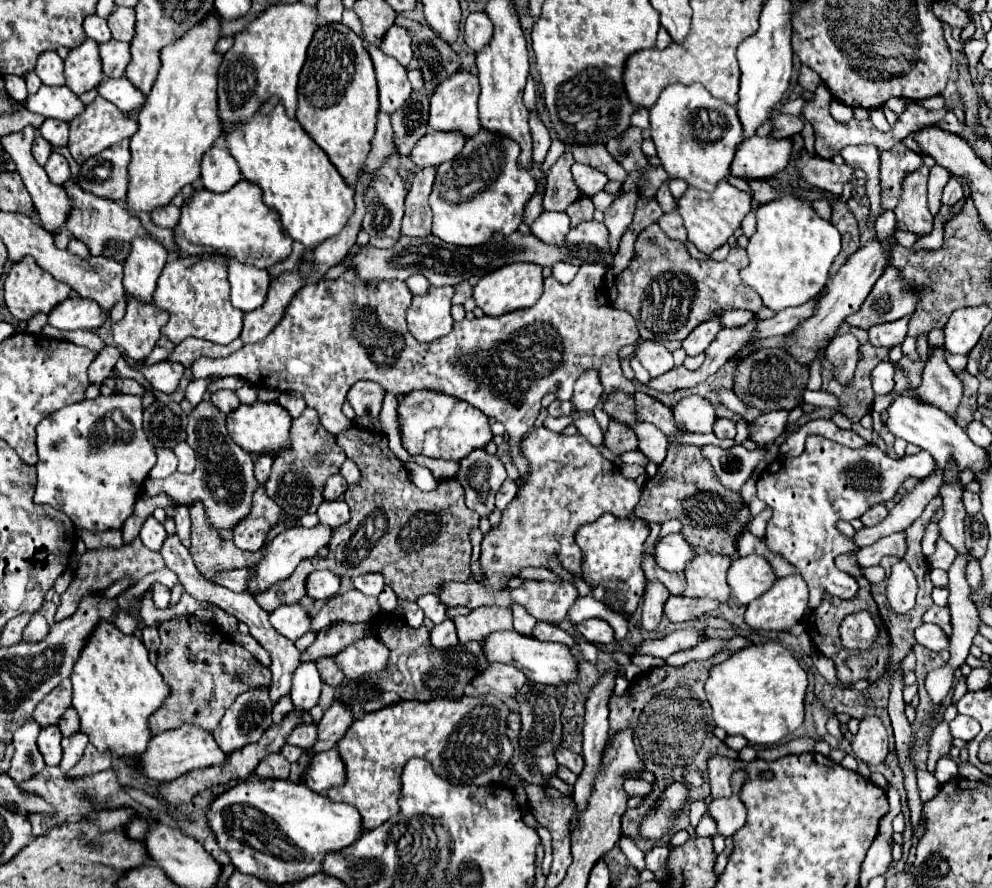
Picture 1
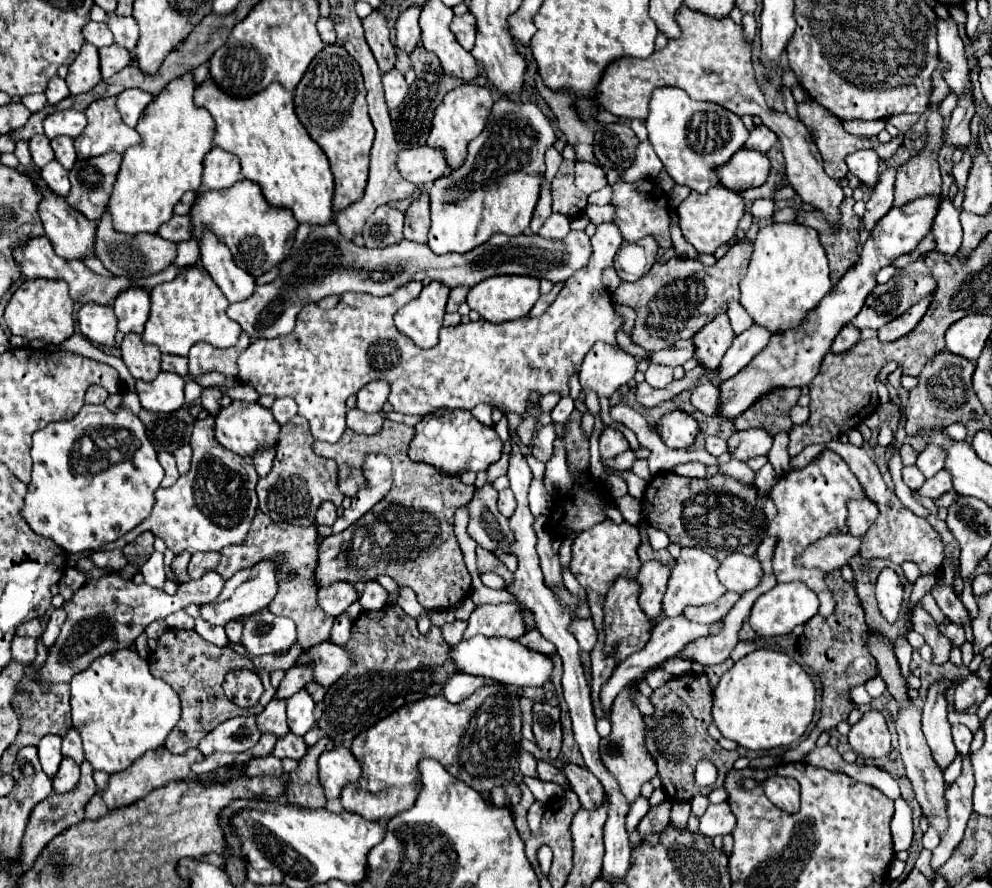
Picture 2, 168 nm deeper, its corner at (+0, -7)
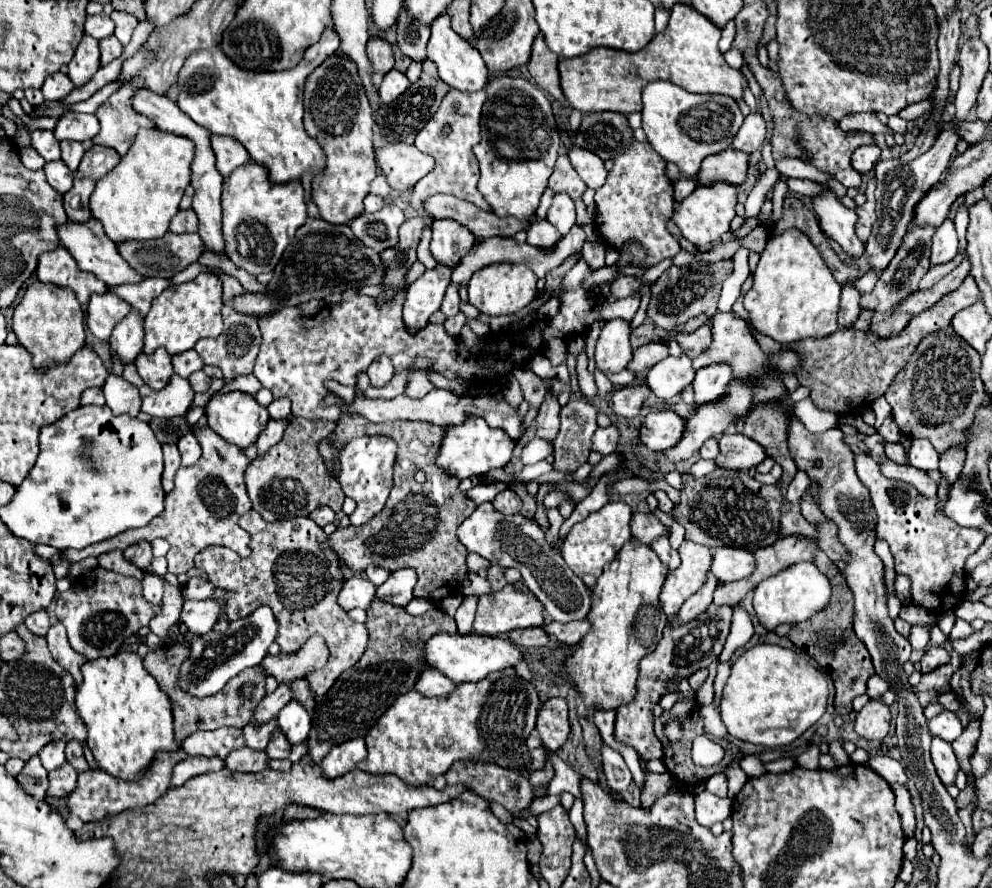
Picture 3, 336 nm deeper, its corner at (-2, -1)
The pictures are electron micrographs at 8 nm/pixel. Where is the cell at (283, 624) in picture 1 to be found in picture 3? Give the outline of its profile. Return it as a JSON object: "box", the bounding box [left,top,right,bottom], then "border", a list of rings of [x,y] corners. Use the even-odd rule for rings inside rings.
{"box":[180,605,278,697],"border":[[[266,605],[258,607],[252,615],[244,619],[230,621],[230,627],[224,633],[208,631],[206,635],[202,635],[198,641],[192,643],[192,655],[180,667],[182,689],[198,697],[218,693],[228,683],[228,679],[238,675],[242,669],[258,665],[268,653],[268,647],[276,641],[276,635],[278,635],[278,619]]]}

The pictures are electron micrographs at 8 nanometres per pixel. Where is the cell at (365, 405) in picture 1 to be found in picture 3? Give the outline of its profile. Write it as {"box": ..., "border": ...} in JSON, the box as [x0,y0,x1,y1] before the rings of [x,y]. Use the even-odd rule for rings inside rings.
{"box":[368,357,394,387],"border":[[[378,357],[374,359],[374,363],[368,367],[368,377],[370,377],[370,385],[372,387],[384,387],[392,381],[394,375],[394,367],[390,363],[388,357]]]}

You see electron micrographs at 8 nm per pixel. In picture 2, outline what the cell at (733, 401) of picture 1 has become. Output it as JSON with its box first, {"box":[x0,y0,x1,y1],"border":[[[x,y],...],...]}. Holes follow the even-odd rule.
{"box":[690,383,718,415],"border":[[[700,383],[692,389],[692,395],[690,395],[690,403],[702,411],[704,415],[710,415],[716,413],[716,393],[718,393],[718,387],[714,387],[712,383]]]}

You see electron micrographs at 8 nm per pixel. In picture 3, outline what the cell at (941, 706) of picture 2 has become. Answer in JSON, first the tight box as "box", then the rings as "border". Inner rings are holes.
{"box":[932,737,960,785],"border":[[[932,737],[932,761],[934,761],[934,767],[936,767],[938,777],[942,779],[942,783],[944,785],[954,783],[956,773],[958,773],[960,767],[958,767],[952,743],[946,743],[944,739]]]}

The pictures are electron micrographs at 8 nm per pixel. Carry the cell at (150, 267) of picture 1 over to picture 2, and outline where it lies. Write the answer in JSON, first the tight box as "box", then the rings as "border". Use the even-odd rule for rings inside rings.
{"box":[114,287,150,335],"border":[[[130,287],[126,293],[120,293],[116,297],[114,311],[118,317],[118,331],[142,335],[150,313],[148,291],[140,287]]]}

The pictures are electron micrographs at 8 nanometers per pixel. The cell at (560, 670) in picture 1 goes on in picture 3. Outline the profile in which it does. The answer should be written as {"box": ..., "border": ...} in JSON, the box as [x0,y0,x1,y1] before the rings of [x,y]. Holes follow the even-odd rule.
{"box":[426,633,526,683],"border":[[[440,633],[434,635],[426,643],[426,663],[430,663],[432,669],[444,673],[456,683],[466,683],[466,681],[480,681],[492,671],[502,671],[506,667],[516,667],[520,661],[524,661],[526,655],[520,651],[516,645],[512,645],[506,639],[500,637],[486,637],[486,635],[450,635],[450,633]]]}

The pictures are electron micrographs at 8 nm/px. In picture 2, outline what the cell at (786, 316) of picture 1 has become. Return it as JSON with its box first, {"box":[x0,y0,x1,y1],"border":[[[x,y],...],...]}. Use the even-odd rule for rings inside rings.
{"box":[712,325,772,385],"border":[[[752,325],[748,331],[738,335],[734,339],[732,347],[726,351],[726,355],[718,367],[716,379],[712,383],[722,385],[730,377],[734,377],[740,369],[744,369],[750,363],[750,359],[756,353],[760,353],[760,349],[764,349],[764,345],[768,345],[770,337],[772,335],[766,329],[758,329],[758,325]]]}

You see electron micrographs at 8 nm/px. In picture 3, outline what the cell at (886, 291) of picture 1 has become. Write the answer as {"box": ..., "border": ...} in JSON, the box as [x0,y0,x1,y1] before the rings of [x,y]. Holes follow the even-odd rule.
{"box":[860,227,934,313],"border":[[[916,227],[916,229],[912,229],[912,231],[908,231],[904,235],[902,245],[898,247],[898,251],[896,251],[894,259],[890,261],[890,265],[886,267],[886,271],[880,275],[880,281],[874,287],[874,291],[862,295],[862,301],[860,301],[862,309],[870,309],[870,311],[876,311],[876,313],[888,313],[888,311],[892,311],[898,303],[902,303],[908,295],[912,295],[918,289],[920,279],[930,269],[932,235],[934,235],[932,227]]]}

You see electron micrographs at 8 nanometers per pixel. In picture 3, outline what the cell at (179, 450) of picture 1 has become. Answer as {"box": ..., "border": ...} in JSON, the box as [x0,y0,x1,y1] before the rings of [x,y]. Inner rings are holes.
{"box":[178,433,202,465],"border":[[[188,433],[184,435],[180,441],[178,441],[178,449],[180,449],[180,457],[182,457],[182,465],[194,465],[200,455],[202,455],[202,449],[200,449],[200,443],[198,439],[194,437],[194,433]]]}

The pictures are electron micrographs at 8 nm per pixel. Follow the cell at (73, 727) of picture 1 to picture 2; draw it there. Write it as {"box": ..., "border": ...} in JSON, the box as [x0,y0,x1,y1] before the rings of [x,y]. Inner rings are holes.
{"box":[62,729,84,765],"border":[[[70,729],[68,735],[62,739],[62,755],[74,759],[76,765],[82,765],[82,761],[84,761],[84,751],[82,751],[80,735],[76,733],[76,729]]]}

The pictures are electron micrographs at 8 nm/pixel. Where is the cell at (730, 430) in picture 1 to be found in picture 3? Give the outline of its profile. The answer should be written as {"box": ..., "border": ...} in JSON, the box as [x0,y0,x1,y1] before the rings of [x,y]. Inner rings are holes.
{"box":[700,439,720,459],"border":[[[708,439],[708,441],[702,445],[702,449],[700,449],[700,457],[702,457],[702,459],[716,459],[718,451],[720,451],[718,441],[716,441],[716,439]]]}

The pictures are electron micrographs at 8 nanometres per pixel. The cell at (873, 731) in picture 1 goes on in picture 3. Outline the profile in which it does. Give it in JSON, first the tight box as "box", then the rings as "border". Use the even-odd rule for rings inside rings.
{"box":[854,699,890,741],"border":[[[870,699],[856,715],[854,731],[866,741],[882,741],[890,729],[890,709],[880,699]]]}

